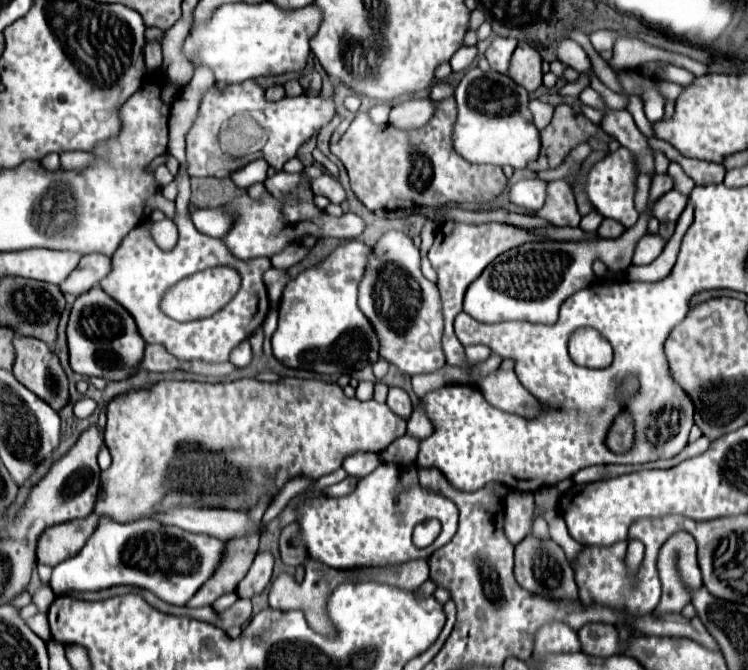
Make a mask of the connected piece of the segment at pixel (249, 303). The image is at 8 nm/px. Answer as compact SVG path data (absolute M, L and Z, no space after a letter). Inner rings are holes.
M183 172L183 176L179 176L178 194L175 199L176 215L173 218L178 229L179 242L171 252L159 250L153 244L149 226L141 224L121 242L117 252L111 256L111 272L109 272L109 276L105 276L99 282L99 286L113 300L117 300L123 308L127 308L127 312L131 312L131 316L135 318L137 328L147 344L163 344L179 360L227 362L231 350L237 344L241 344L245 338L249 338L255 332L255 328L261 326L261 322L265 320L265 316L269 312L267 288L265 288L261 276L265 270L271 268L271 262L269 262L269 258L239 260L239 258L231 256L231 252L227 250L227 246L221 240L201 234L189 218L190 197L190 177L187 176L187 172ZM223 264L235 268L241 274L243 284L241 284L241 290L237 292L237 296L217 314L213 314L211 318L203 318L203 320L177 322L159 310L159 300L169 286L173 286L175 282L179 282L181 278L185 278L189 274L195 274L195 272L201 272L201 270L213 268L213 266L223 266Z

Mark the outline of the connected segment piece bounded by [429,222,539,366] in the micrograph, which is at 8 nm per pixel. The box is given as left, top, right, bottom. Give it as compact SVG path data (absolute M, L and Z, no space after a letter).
M443 224L437 232L435 232L435 242L429 250L429 262L435 268L439 282L437 288L441 292L441 300L443 300L443 350L447 356L447 364L453 366L465 366L466 360L463 360L463 346L457 340L455 332L453 332L453 320L455 316L463 310L463 296L467 286L479 278L479 274L483 272L483 268L487 264L491 264L499 254L521 246L525 242L533 242L539 240L537 236L529 234L527 230L515 228L515 226L507 226L507 224L483 224L483 226L469 226L469 224Z

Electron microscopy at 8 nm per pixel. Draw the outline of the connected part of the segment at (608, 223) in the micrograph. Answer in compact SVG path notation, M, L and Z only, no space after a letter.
M603 220L603 224L597 230L597 236L599 238L619 238L623 232L625 232L625 228L619 222L615 222L615 220Z

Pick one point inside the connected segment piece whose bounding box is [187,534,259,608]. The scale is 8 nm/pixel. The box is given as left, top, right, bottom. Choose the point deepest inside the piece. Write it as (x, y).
(239, 554)

